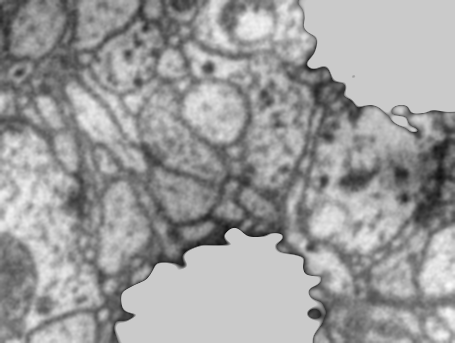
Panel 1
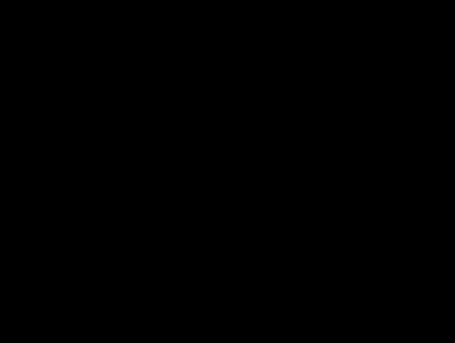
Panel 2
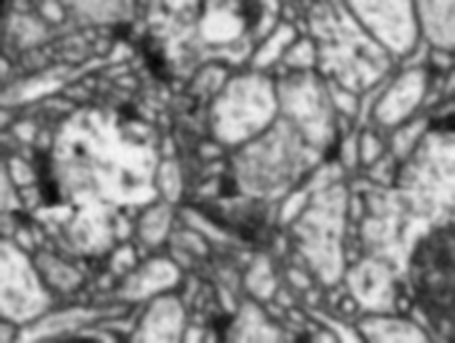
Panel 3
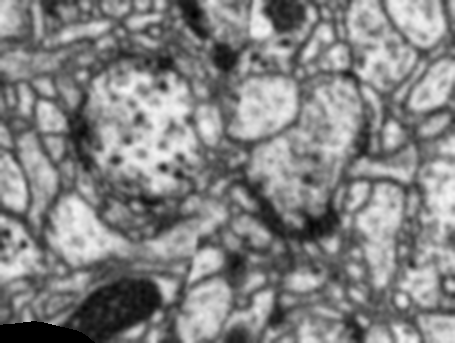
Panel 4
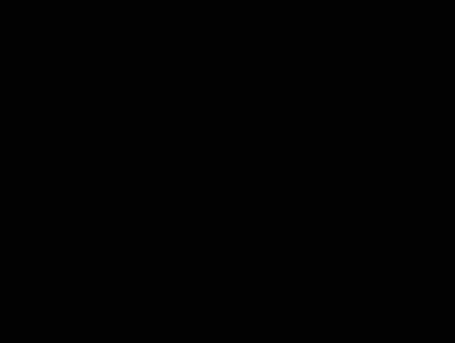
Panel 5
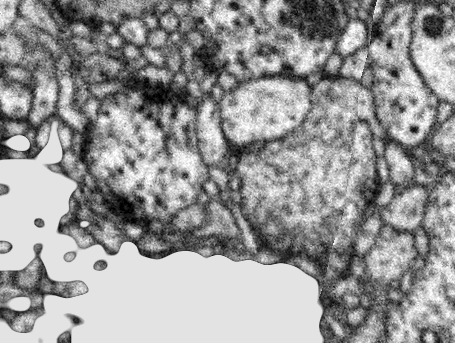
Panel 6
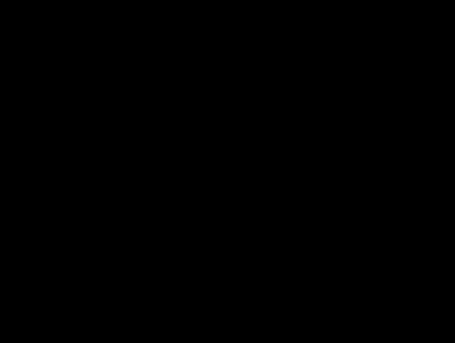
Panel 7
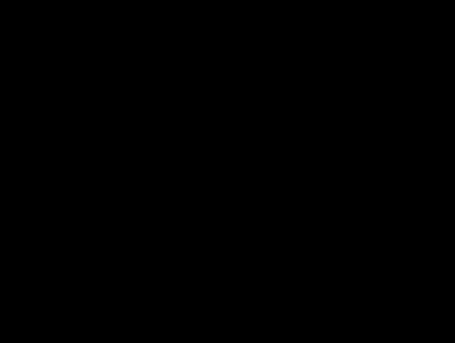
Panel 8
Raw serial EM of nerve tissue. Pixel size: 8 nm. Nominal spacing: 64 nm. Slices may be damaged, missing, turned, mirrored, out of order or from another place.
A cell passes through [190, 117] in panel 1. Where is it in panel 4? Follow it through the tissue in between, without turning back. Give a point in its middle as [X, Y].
[255, 108]

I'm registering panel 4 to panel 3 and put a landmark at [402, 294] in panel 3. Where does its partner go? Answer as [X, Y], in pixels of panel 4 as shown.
[450, 292]

